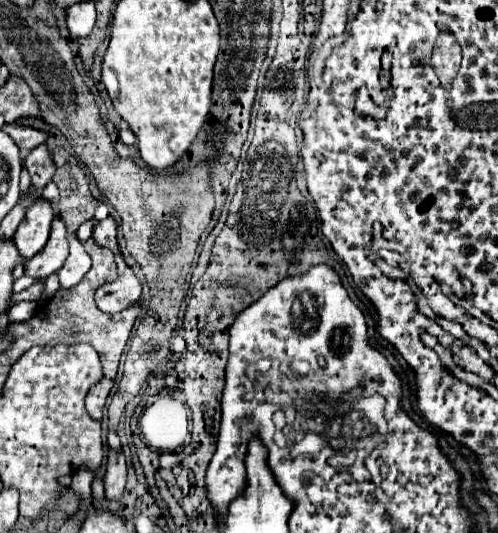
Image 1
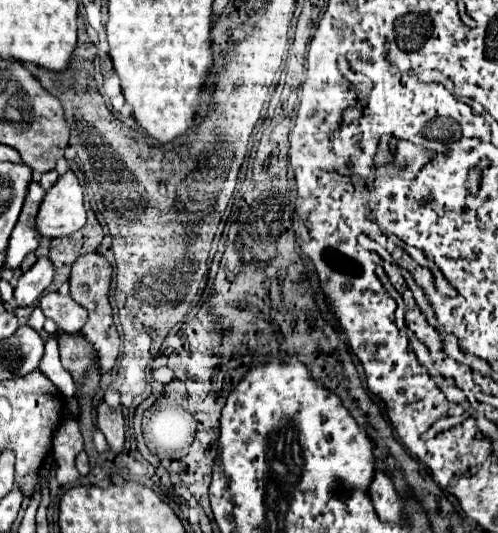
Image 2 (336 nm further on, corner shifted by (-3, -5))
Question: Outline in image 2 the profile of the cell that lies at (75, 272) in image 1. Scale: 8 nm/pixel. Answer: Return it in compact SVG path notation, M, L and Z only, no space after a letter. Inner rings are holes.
M60 290L48 292L40 298L40 306L46 314L46 318L52 318L60 330L64 332L78 332L82 330L84 322L88 320L88 312L84 306L80 306L70 292L62 294Z

